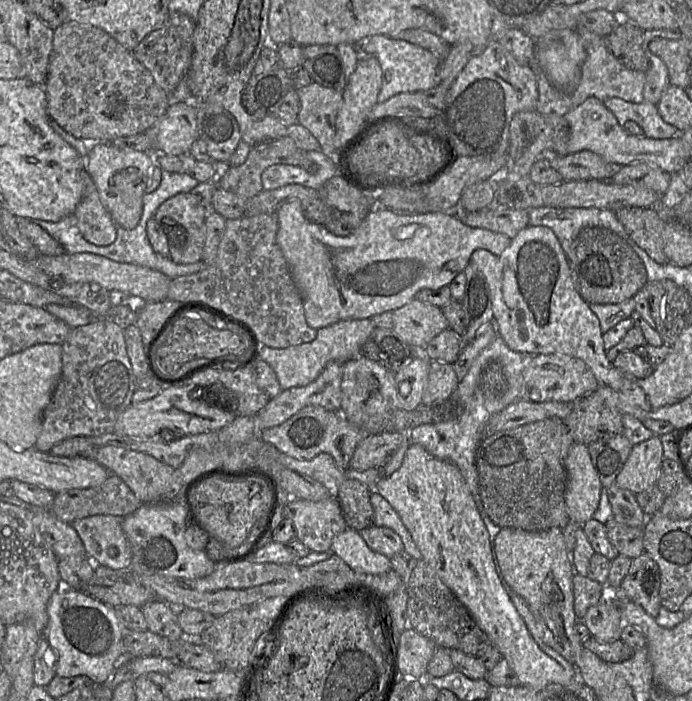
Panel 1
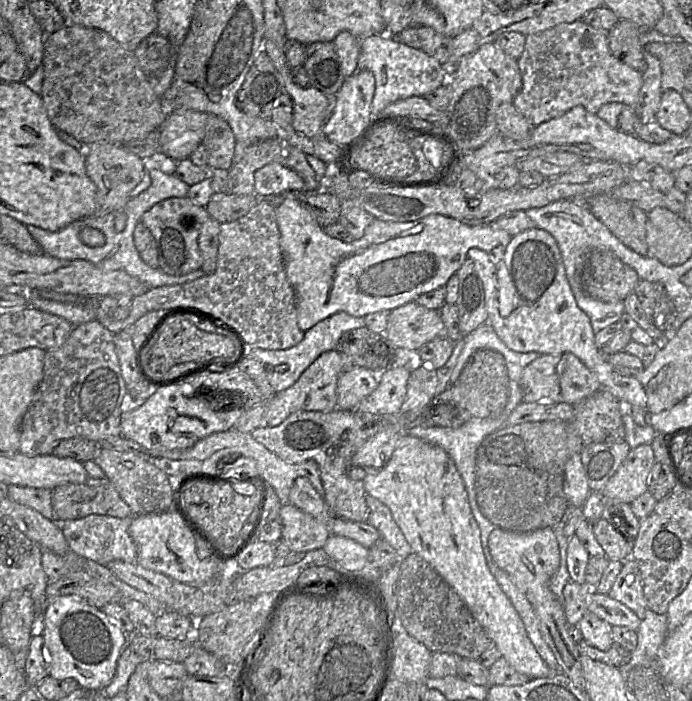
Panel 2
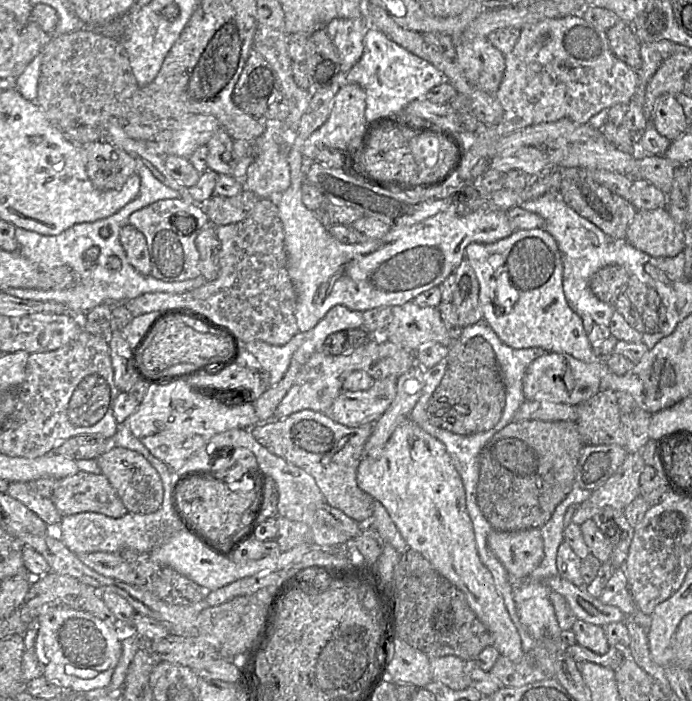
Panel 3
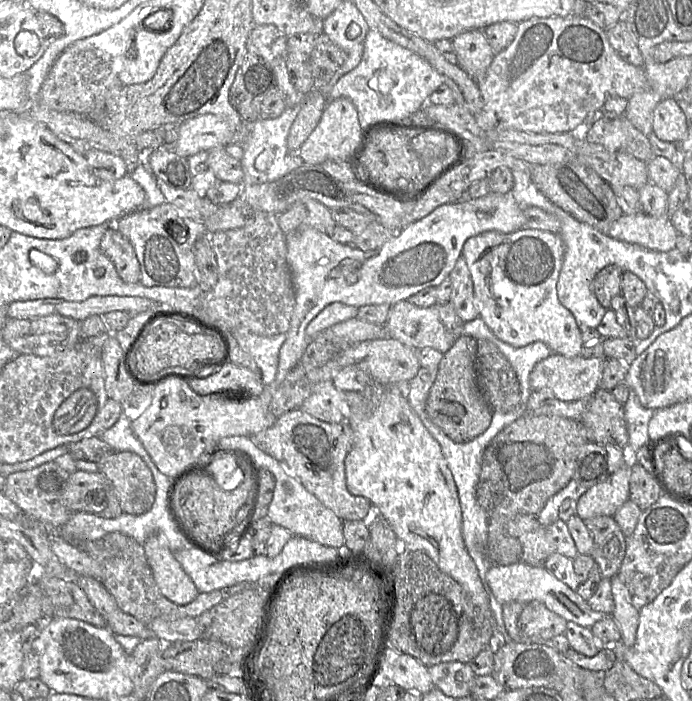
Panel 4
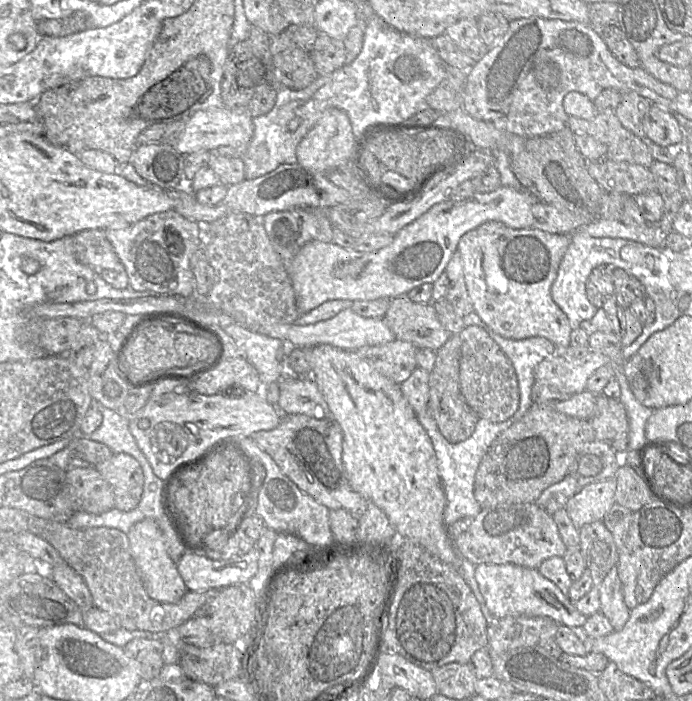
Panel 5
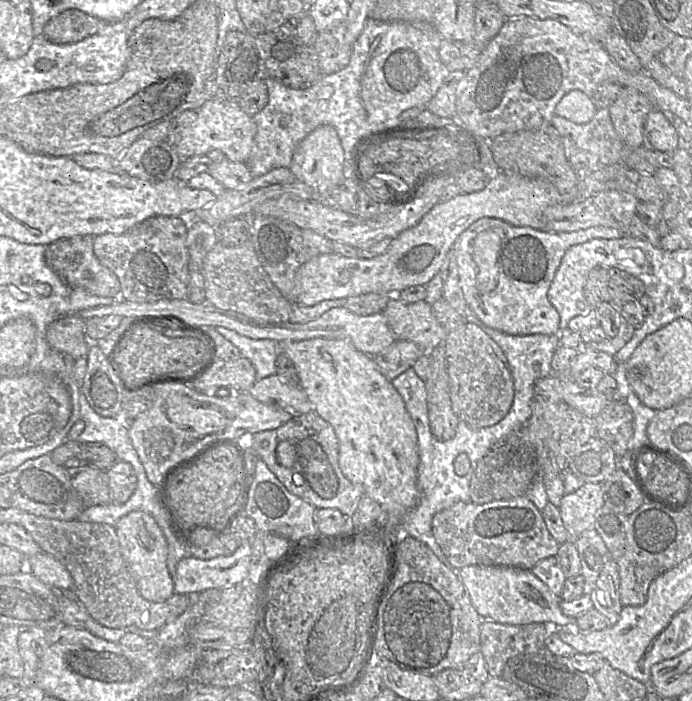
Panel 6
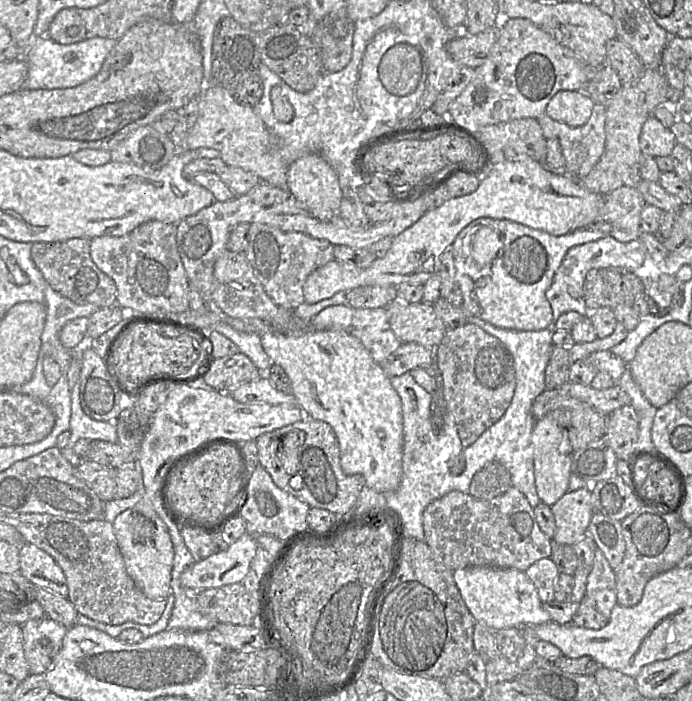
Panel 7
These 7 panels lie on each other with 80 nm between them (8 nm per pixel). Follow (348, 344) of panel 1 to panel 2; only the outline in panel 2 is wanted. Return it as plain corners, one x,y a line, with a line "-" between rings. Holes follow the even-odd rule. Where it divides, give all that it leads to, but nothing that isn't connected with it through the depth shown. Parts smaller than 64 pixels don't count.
339,311
319,321
305,331
302,341
293,347
270,350
248,346
246,356
254,357
265,364
270,385
275,392
280,392
292,386
320,354
336,349
339,339
344,332
364,326
364,317
355,317
344,311

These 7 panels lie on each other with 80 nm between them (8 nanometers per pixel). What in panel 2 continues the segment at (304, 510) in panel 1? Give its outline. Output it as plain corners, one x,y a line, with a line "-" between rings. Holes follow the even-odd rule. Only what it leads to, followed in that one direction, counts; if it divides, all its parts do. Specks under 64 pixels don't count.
290,503
282,505
278,520
282,526
280,541
292,552
306,553
323,548
331,535
324,522

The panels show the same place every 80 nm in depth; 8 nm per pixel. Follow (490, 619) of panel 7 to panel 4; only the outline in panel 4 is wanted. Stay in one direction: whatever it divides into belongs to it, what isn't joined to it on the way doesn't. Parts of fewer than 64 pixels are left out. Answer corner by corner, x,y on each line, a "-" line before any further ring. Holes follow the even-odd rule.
522,562
502,566
493,565
485,576
485,588
489,589
494,598
501,604
509,602
520,602
528,604
540,602
546,608
568,622
574,622
582,627
591,628
596,622
611,616
603,612
591,609
588,602
572,590
565,583
558,580
543,566
531,566

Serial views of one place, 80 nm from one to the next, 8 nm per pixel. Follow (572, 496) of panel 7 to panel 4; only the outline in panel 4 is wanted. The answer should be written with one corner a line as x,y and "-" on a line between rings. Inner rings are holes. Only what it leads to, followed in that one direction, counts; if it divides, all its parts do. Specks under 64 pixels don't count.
630,458
605,481
594,485
576,501
575,513
586,521
596,516
613,516
629,500

